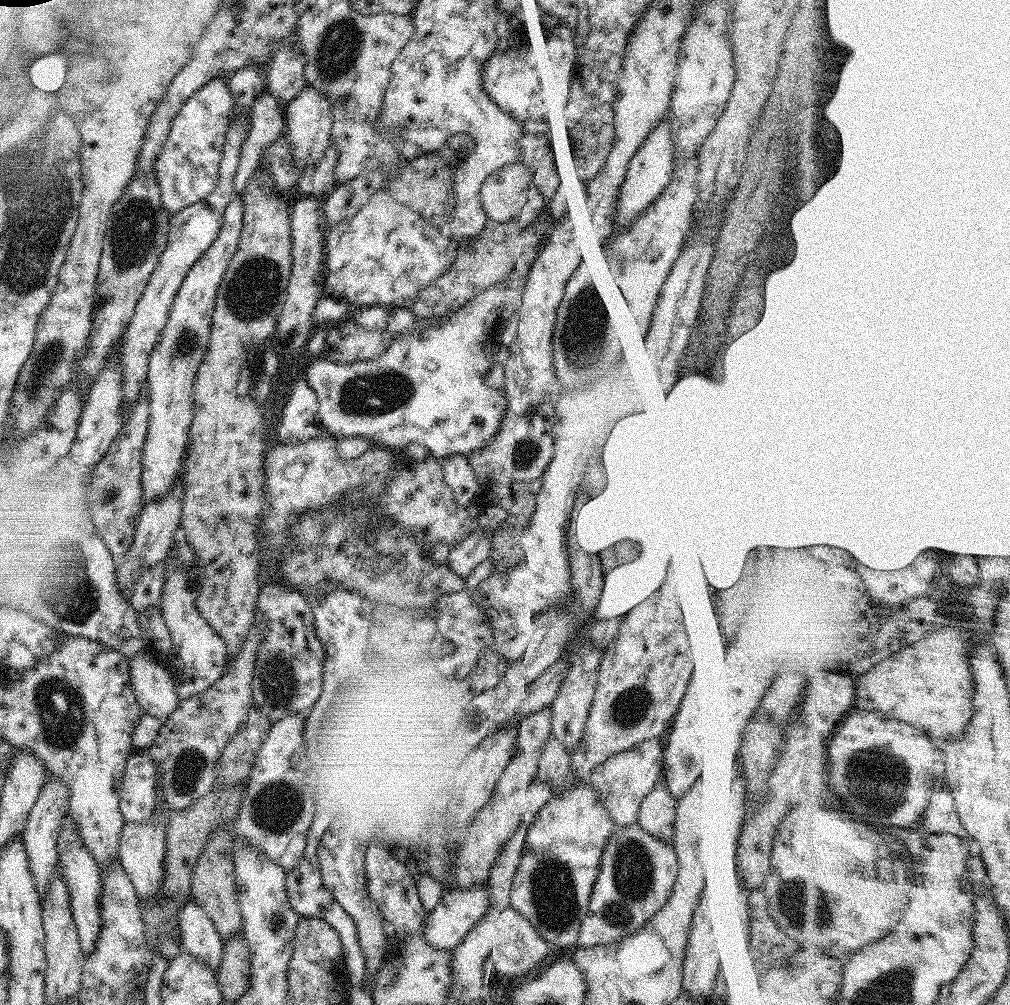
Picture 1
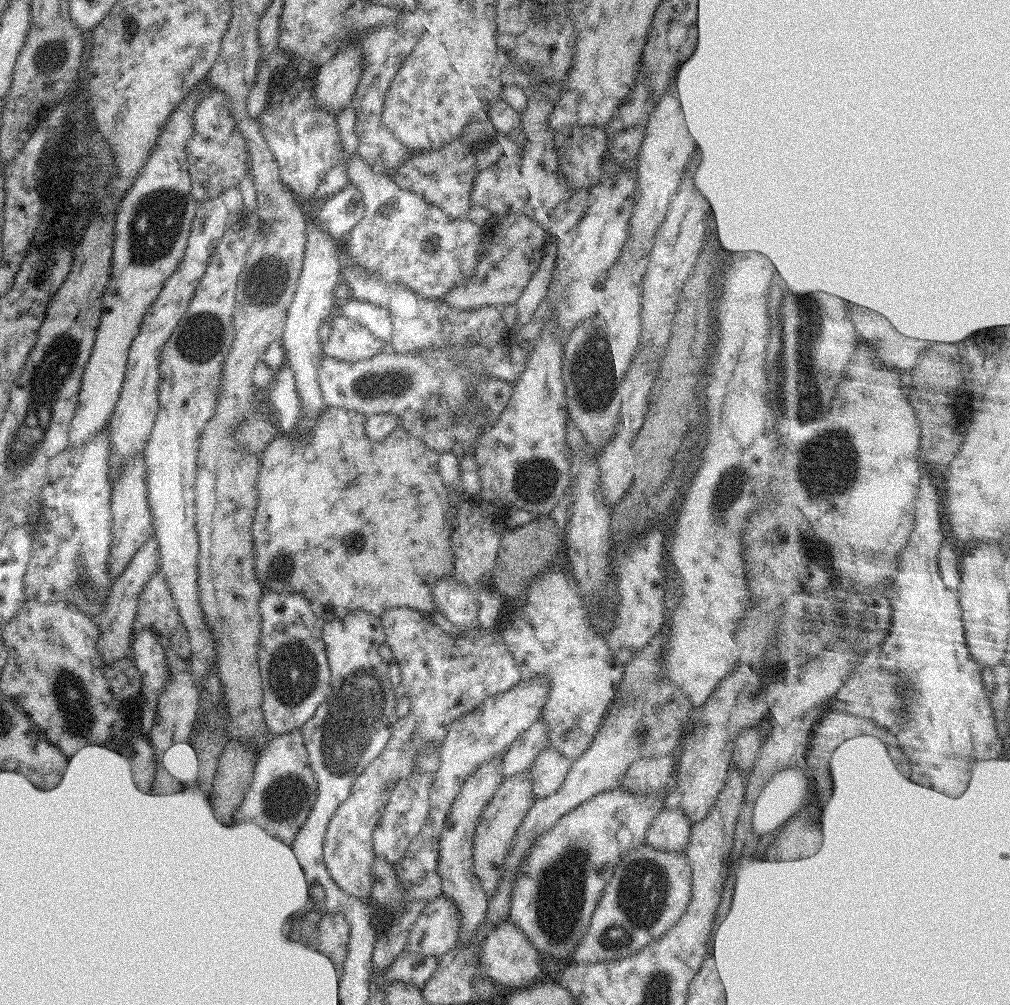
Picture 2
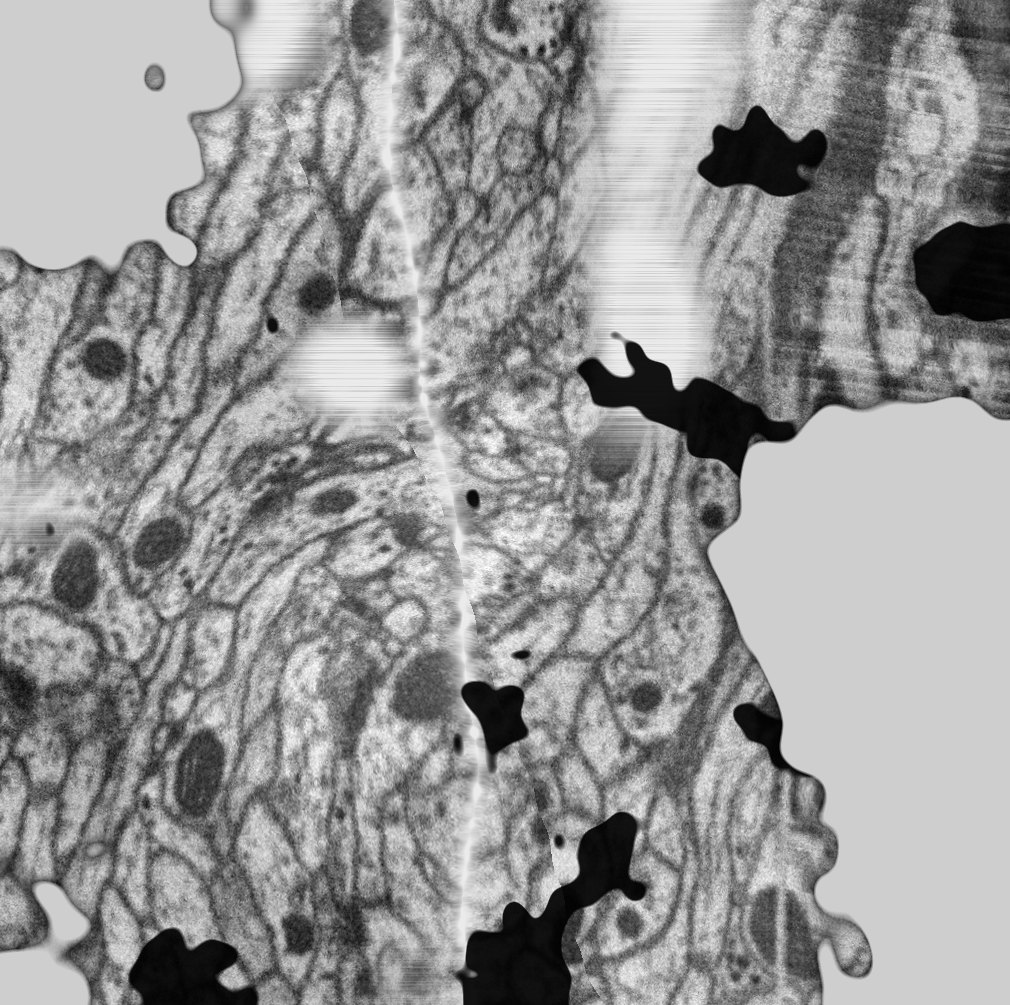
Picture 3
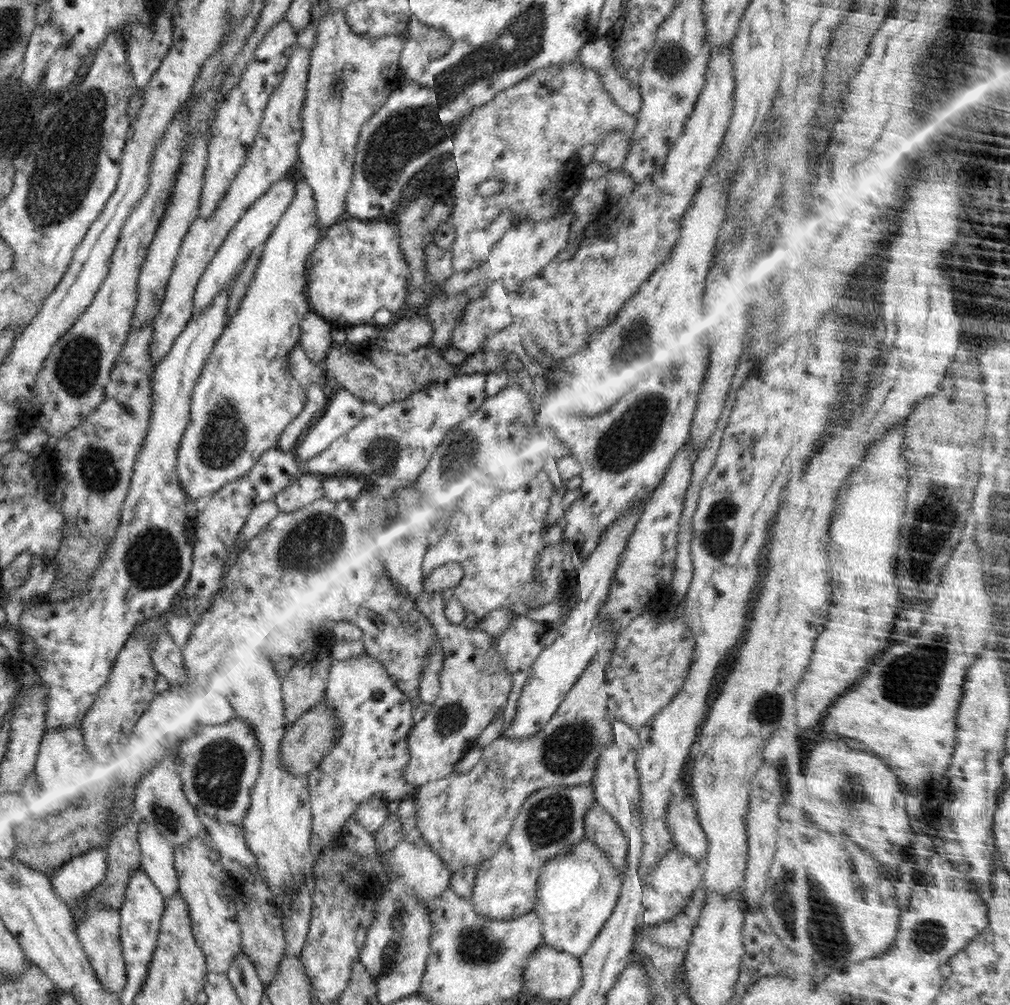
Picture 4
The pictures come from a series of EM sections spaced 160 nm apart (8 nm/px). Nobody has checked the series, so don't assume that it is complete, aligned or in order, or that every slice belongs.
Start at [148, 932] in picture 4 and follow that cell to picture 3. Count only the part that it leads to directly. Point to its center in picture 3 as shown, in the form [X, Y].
[122, 937]

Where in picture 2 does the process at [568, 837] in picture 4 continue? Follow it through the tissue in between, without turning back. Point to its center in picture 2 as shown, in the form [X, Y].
[437, 929]

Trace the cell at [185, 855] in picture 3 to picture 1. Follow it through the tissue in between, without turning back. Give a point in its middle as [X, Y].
[139, 793]

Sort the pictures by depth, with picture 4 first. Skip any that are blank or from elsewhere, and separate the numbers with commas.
4, 3, 1, 2

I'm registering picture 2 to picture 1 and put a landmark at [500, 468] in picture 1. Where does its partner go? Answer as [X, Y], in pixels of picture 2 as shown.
[516, 459]

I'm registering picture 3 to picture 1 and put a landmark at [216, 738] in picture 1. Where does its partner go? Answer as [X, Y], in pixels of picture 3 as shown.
[218, 725]

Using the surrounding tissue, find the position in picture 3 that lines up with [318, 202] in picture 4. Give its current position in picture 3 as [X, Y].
[357, 154]

